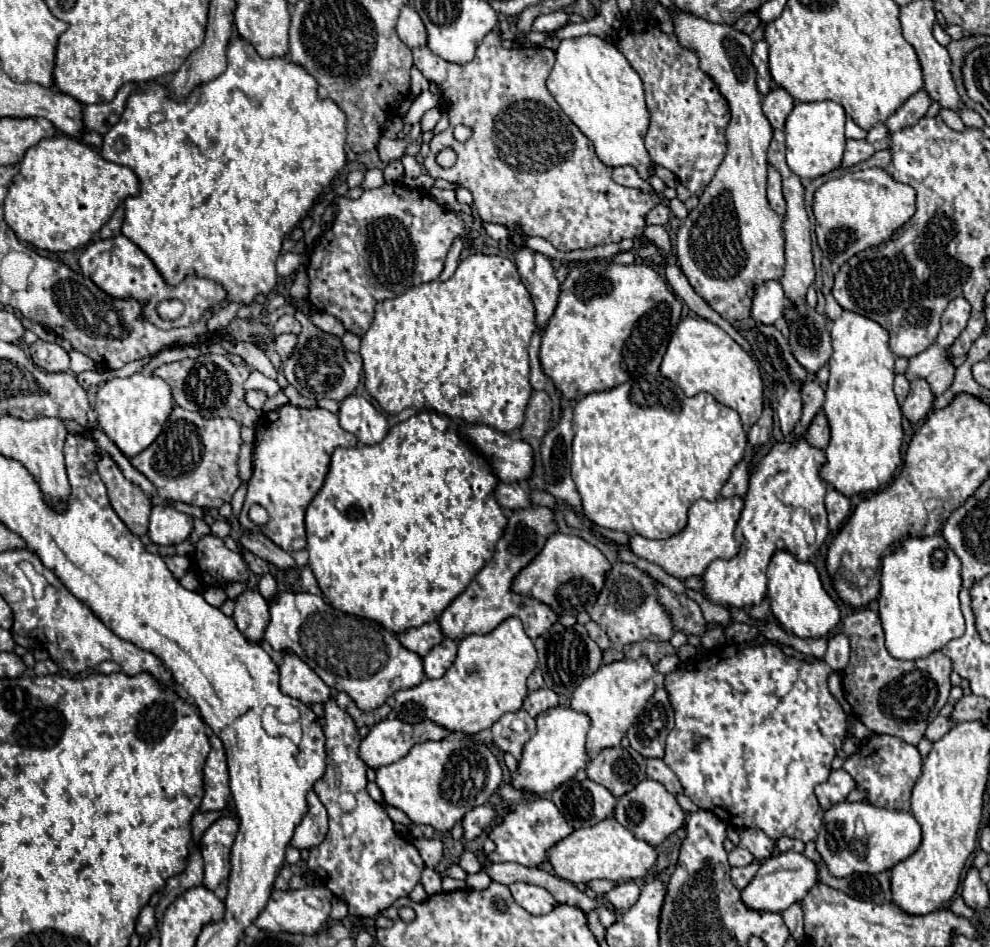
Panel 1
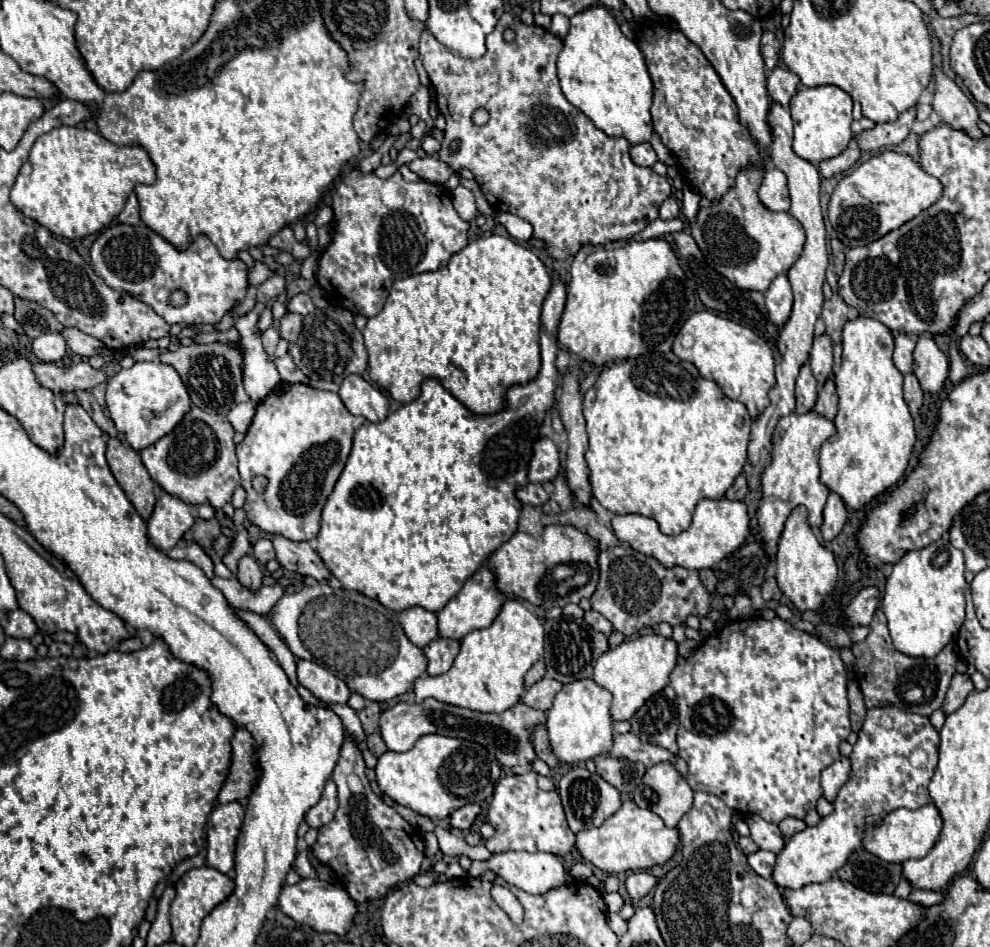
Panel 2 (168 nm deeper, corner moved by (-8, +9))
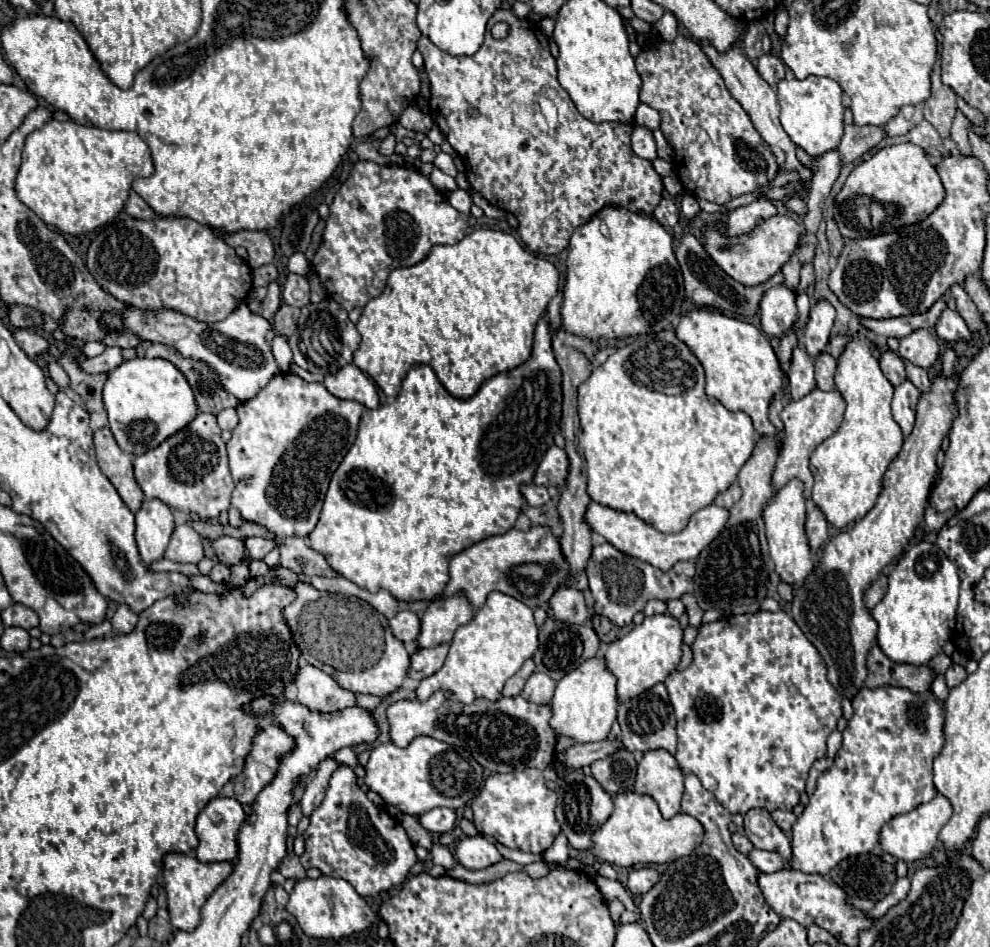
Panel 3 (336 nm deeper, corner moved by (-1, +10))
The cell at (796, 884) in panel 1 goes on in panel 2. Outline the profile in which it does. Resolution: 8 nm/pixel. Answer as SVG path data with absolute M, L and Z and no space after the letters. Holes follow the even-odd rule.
M897 707L869 709L853 753L849 755L853 765L851 779L835 797L835 811L823 817L819 825L807 827L787 841L783 851L777 853L771 881L779 889L801 889L809 883L825 883L861 847L865 823L875 823L899 807L919 809L927 805L931 801L927 785L937 767L937 747L939 733L927 717L897 711Z

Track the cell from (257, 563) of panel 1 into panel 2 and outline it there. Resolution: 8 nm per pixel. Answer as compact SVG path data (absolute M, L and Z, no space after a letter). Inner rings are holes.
M259 539L259 541L255 543L253 551L255 551L255 559L257 559L259 563L267 563L267 561L275 559L275 551L273 551L273 545L271 545L269 539Z

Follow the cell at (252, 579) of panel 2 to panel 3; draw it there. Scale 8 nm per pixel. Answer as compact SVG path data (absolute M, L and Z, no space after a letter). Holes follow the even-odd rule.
M220 536L218 540L212 542L212 548L214 548L216 556L220 558L220 562L226 566L234 566L234 564L244 562L244 542L238 538Z

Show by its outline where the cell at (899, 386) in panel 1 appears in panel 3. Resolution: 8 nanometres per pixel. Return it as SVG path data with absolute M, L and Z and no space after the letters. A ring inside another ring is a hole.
M904 380L900 386L896 386L894 390L894 400L892 400L892 416L896 420L896 424L902 428L904 438L912 432L914 428L914 406L918 404L918 396L920 390L910 382Z

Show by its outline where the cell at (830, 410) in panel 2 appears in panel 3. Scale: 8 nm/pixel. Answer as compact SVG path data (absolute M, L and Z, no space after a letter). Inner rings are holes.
M820 352L814 362L816 368L816 384L820 390L832 390L834 388L834 372L836 372L836 358L832 358L828 352Z

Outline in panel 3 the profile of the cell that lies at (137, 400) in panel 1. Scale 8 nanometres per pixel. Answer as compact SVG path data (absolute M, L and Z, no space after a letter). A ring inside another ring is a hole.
M132 358L114 368L104 386L104 406L118 446L136 456L160 446L186 428L198 414L194 390L186 376L172 362L162 358Z

